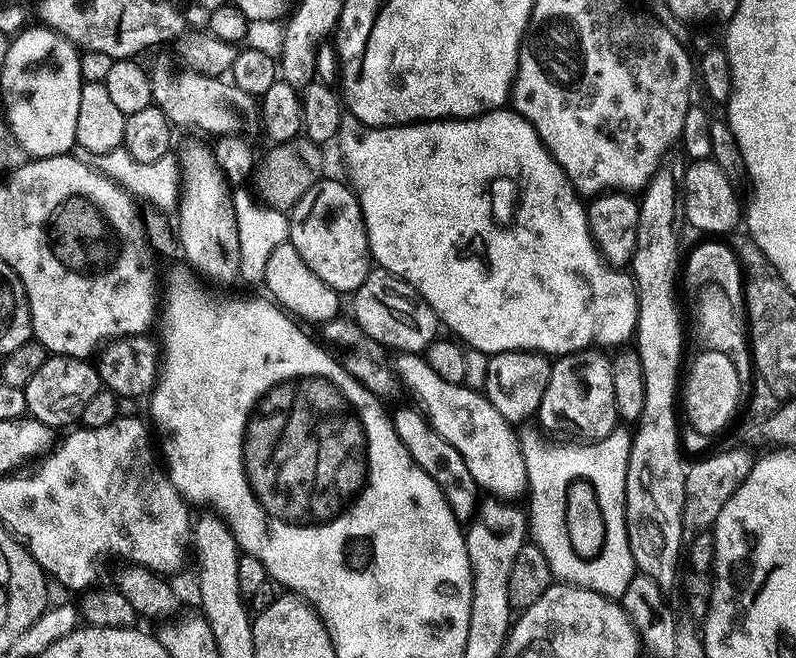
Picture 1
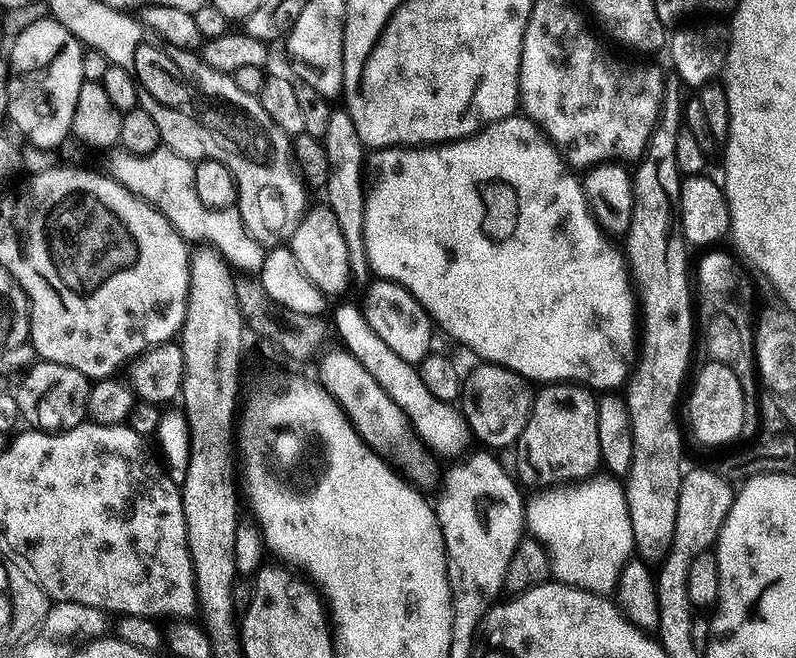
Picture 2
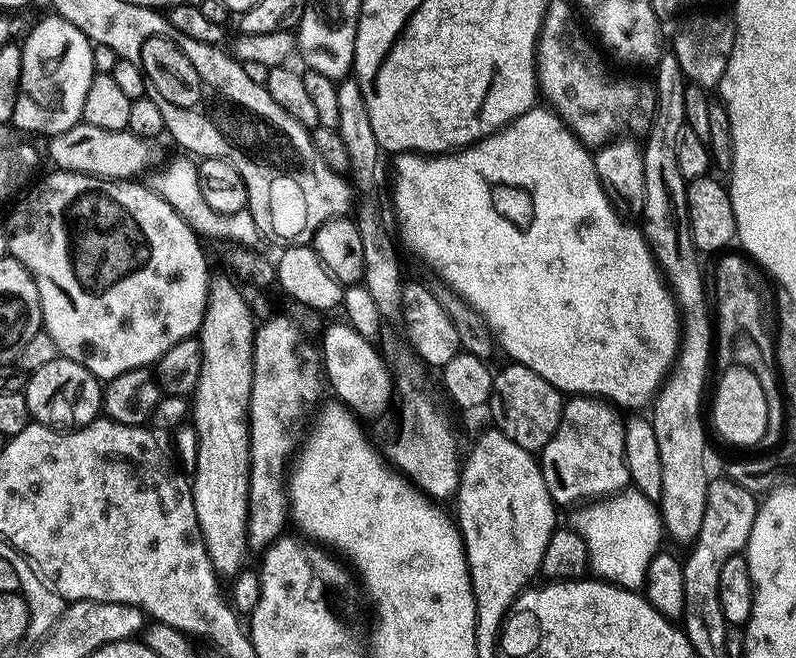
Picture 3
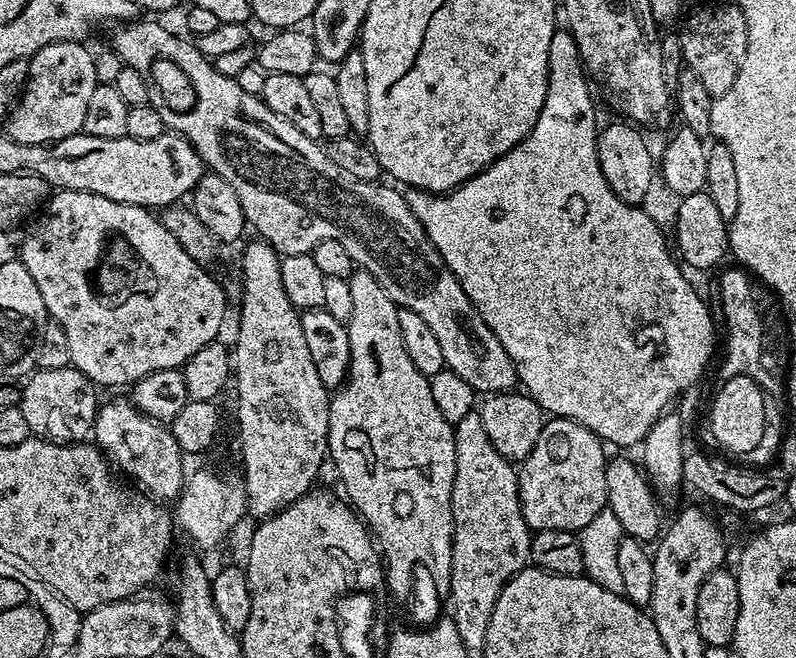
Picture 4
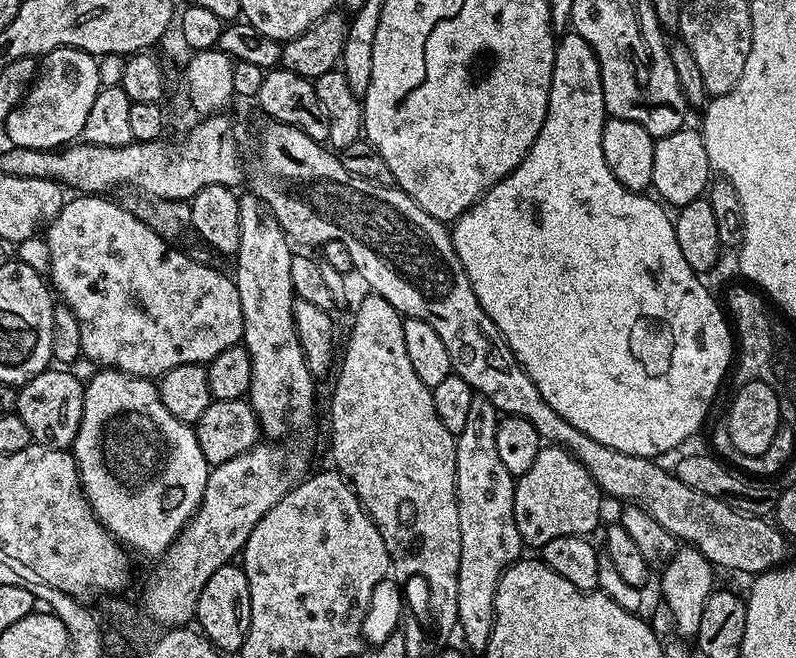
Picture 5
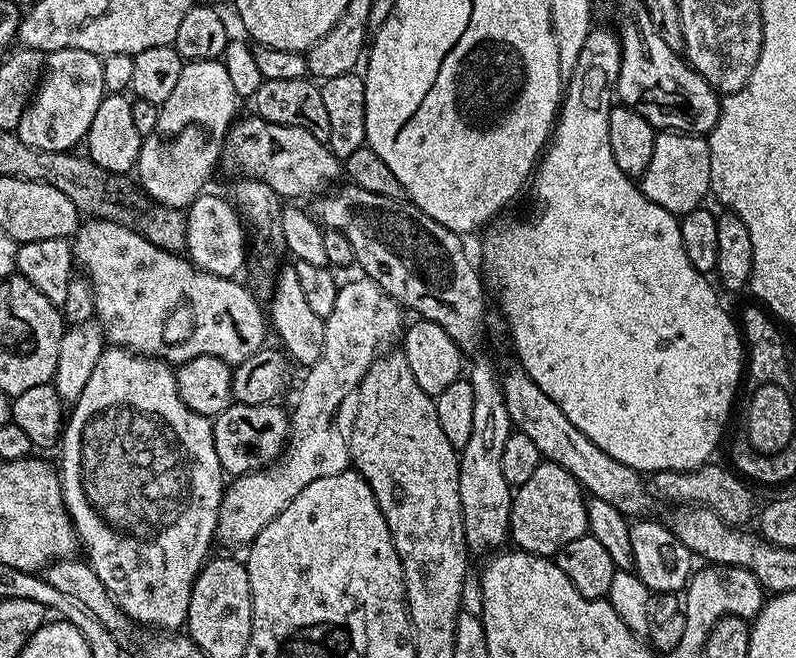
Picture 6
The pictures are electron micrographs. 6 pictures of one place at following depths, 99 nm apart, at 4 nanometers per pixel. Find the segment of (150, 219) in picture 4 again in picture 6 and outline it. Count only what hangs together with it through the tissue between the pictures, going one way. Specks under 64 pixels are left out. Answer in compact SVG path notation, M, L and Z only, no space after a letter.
M85 219L76 229L76 233L71 237L70 243L75 263L91 287L92 299L96 301L95 315L98 317L98 323L104 333L105 341L109 345L126 348L129 352L137 352L139 356L155 356L173 366L179 366L186 363L190 358L198 358L199 356L222 358L226 363L235 366L241 364L246 358L250 358L250 354L259 352L261 348L265 347L266 340L264 340L264 335L269 335L270 332L269 325L266 323L265 309L261 306L253 289L248 286L243 288L239 284L241 282L239 279L215 276L209 272L203 272L183 255L167 252L158 246L154 246L154 242L142 238L142 234L135 232L129 225L110 222L109 220Z

